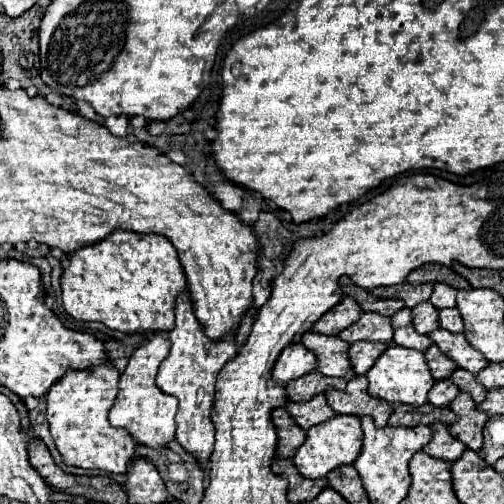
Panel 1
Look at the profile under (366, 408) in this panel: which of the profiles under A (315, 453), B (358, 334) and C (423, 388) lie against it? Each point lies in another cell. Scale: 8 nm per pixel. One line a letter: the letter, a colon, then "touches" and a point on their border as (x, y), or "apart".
A: touches (348, 414)
B: apart
C: touches (373, 395)

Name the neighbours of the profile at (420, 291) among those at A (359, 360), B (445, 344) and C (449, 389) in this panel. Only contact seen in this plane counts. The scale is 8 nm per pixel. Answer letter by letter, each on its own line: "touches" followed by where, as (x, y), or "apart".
A: apart
B: apart
C: apart

